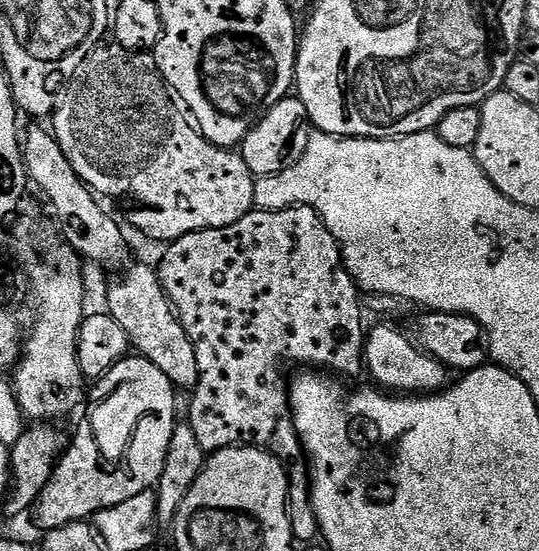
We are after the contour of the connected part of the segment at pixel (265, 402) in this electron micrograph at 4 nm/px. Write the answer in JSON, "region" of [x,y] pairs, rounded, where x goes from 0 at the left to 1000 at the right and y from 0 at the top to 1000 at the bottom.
{"region":[[[549,370],[542,377],[523,377],[518,385],[488,385],[466,381],[445,403],[430,403],[430,410],[388,414],[356,425],[341,425],[341,432],[314,437],[306,445],[308,459],[301,474],[289,479],[289,492],[304,526],[312,534],[315,552],[330,572],[332,584],[341,592],[356,628],[364,635],[364,664],[371,664],[367,699],[356,706],[360,719],[353,726],[353,755],[349,766],[364,786],[364,802],[386,824],[404,820],[412,813],[440,813],[462,809],[490,813],[508,829],[525,838],[560,835],[564,822],[560,804],[553,799],[553,782],[545,771],[545,751],[538,744],[538,706],[532,684],[523,684],[523,653],[547,653],[553,664],[573,664],[583,672],[610,672],[622,684],[673,681],[675,648],[679,642],[681,590],[672,590],[673,532],[646,497],[642,481],[635,475],[635,457],[627,450],[623,432],[609,417],[609,410],[594,396],[584,377]]]}

